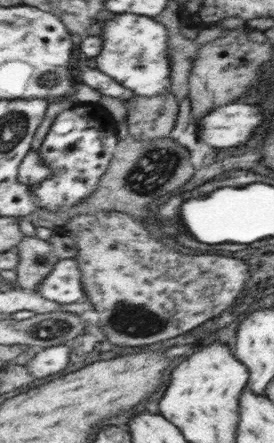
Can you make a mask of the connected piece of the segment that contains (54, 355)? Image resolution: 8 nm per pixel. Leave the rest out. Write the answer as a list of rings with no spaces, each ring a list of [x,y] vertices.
[[[70,344],[54,345],[37,349],[36,355],[24,365],[34,377],[48,377],[64,371],[70,365]]]

